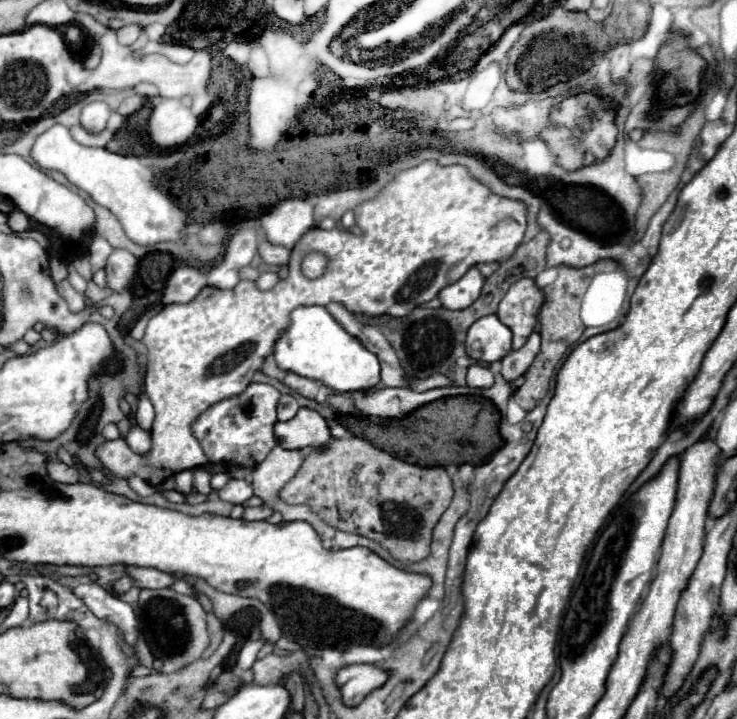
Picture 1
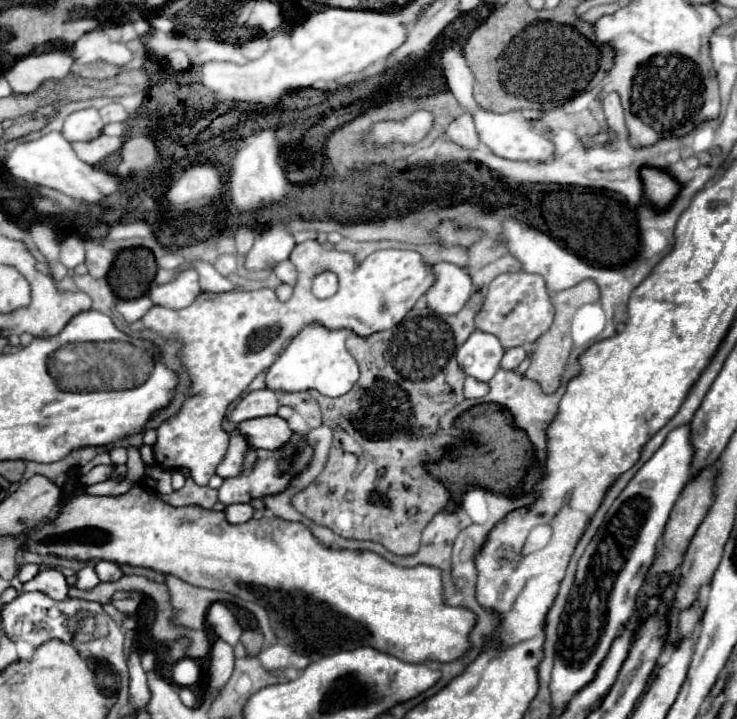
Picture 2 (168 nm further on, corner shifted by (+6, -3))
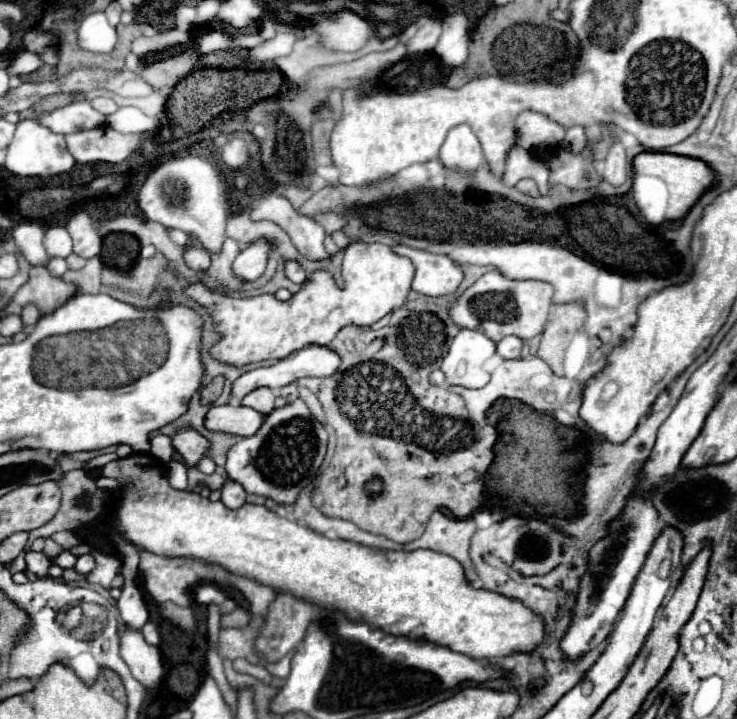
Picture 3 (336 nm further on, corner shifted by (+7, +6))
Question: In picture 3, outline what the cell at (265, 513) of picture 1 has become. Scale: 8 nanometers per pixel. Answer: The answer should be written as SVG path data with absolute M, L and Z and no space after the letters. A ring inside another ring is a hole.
M226 482L222 486L222 498L220 500L224 502L224 506L236 510L236 508L242 508L246 504L246 492L238 482Z

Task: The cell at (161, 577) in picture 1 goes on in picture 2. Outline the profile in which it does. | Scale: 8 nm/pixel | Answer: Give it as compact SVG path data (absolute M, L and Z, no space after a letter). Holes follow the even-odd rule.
M97 561L95 573L99 575L101 581L119 581L123 577L119 565L117 563L111 563L111 561Z

